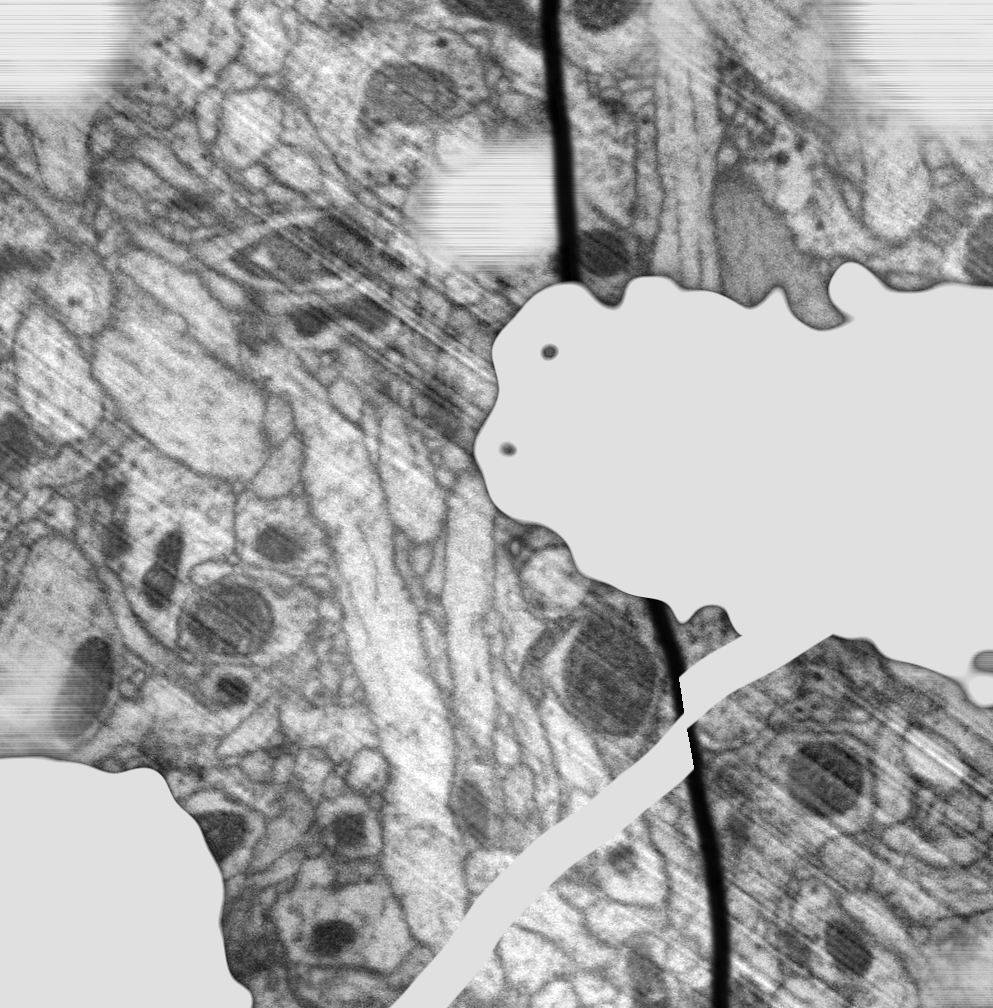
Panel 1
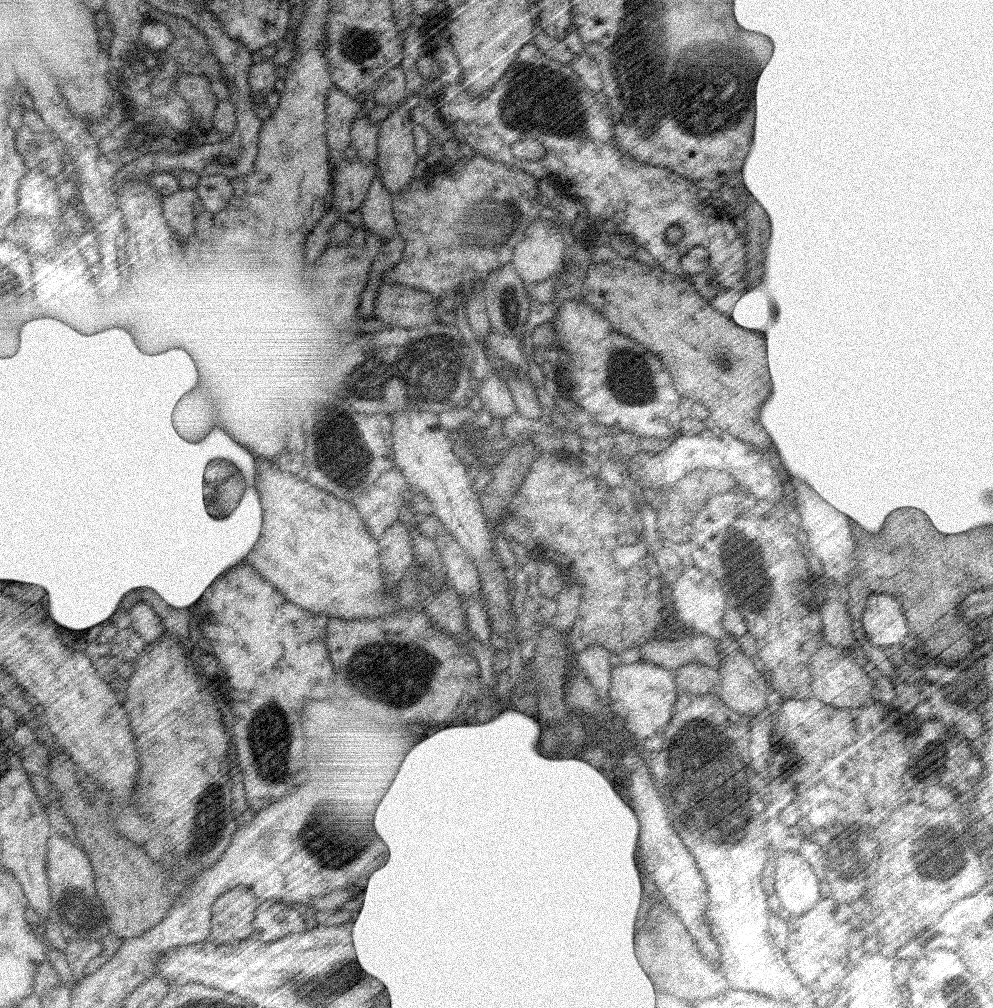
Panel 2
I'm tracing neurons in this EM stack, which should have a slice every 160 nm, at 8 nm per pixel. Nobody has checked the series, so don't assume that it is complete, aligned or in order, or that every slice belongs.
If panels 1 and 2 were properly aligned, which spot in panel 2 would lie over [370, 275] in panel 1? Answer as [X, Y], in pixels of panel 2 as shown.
[454, 396]

